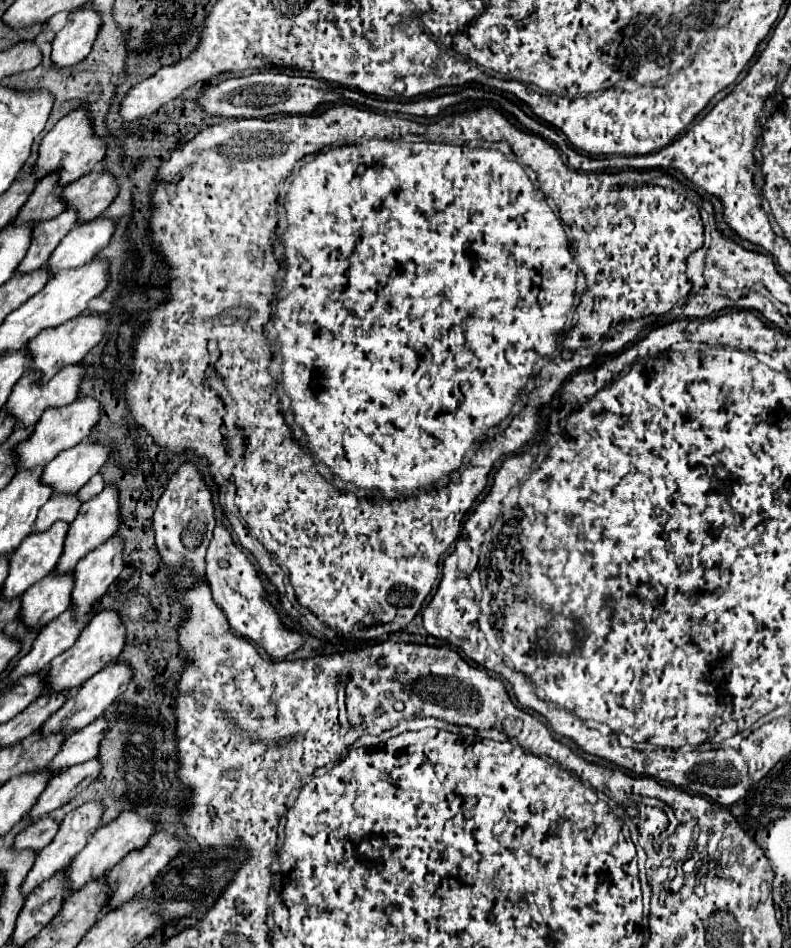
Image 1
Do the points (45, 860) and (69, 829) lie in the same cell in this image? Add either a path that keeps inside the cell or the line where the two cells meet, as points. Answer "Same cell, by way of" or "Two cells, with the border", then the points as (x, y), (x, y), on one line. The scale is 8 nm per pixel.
Same cell, by way of (56, 846)

